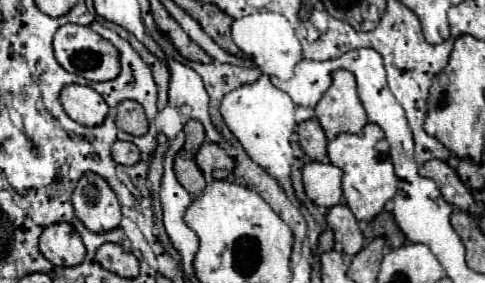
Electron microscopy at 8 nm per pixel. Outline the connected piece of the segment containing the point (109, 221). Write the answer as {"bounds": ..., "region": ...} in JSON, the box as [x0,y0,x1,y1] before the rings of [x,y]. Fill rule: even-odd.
{"bounds":[72,172,122,232],"region":[[[94,172],[82,174],[72,192],[72,204],[76,216],[92,232],[108,232],[120,226],[122,212],[118,198],[108,182]]]}

